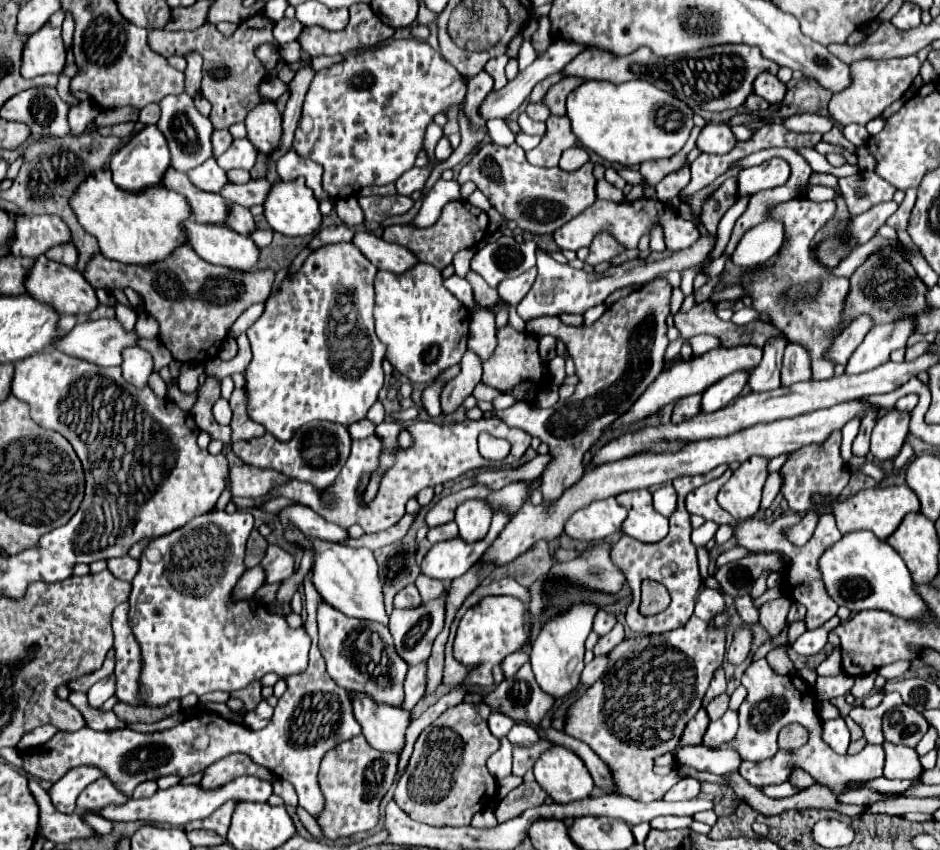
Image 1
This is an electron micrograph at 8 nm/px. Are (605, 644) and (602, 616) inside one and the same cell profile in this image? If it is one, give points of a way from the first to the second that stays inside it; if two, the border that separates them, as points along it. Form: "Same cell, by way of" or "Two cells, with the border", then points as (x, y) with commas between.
Two cells, with the border (599, 636), (604, 636), (605, 634), (608, 634), (617, 622)

